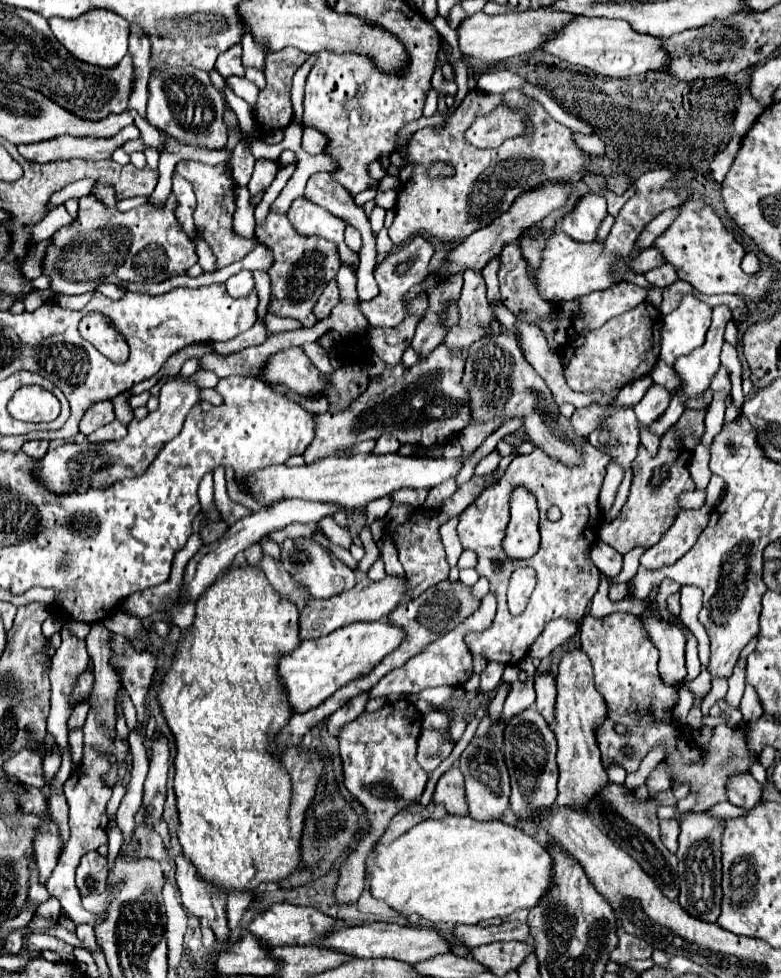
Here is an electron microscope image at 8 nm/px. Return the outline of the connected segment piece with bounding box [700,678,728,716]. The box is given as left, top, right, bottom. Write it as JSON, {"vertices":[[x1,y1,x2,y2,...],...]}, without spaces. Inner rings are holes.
{"vertices":[[715,678,711,683,710,693,703,699,700,709,704,716,708,715,708,710,714,706,718,700,725,698,728,690,727,680,725,678]]}

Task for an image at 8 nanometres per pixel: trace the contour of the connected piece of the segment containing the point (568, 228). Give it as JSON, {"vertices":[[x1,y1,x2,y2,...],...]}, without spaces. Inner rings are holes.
{"vertices":[[584,195,574,209,570,209,562,221,560,229,578,241,592,241,600,221,606,217,606,199,602,195]]}

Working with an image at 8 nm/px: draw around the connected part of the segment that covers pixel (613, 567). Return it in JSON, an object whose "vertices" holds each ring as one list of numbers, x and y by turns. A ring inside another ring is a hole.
{"vertices":[[596,539,588,551,588,559,598,567,598,571,606,577,614,577,622,571,622,555,608,547,604,541]]}

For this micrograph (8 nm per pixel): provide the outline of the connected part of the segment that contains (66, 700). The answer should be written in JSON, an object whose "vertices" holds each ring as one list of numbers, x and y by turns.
{"vertices":[[62,627,62,645,56,649,52,657,52,671,50,671,50,683,52,683,52,709,48,715,48,733,56,739,61,753,69,746,68,744,68,717,72,715,72,705,70,705,70,691,74,689,74,683,78,675,82,675,88,667,88,651,86,651,85,640,78,639,70,629]]}

